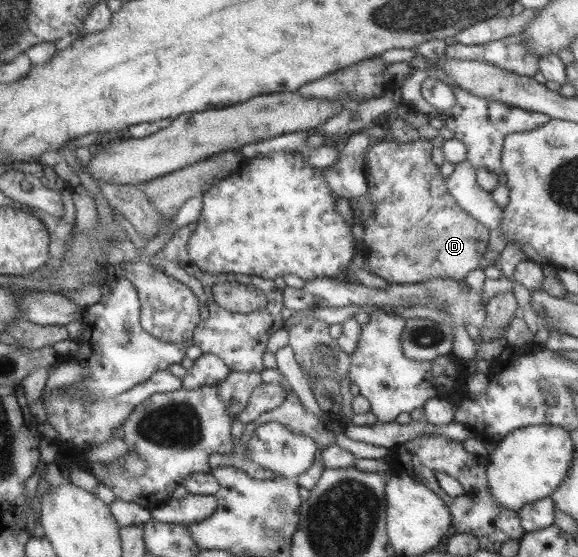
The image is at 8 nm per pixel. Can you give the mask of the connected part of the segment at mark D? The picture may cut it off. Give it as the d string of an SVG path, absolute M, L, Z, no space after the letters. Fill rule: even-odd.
M393 139L380 140L366 153L365 172L369 183L370 199L374 211L361 225L365 229L364 258L370 271L389 284L424 283L433 279L451 279L464 282L471 271L480 269L489 244L490 230L462 209L449 194L439 164L431 160L431 140L415 139L400 142Z

